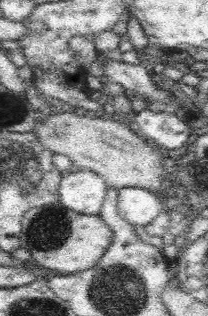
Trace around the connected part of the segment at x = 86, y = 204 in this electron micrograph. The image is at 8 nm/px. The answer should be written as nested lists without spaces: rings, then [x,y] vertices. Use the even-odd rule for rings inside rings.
[[[73,169],[62,178],[60,203],[76,214],[99,216],[107,188],[102,177],[95,172]]]

